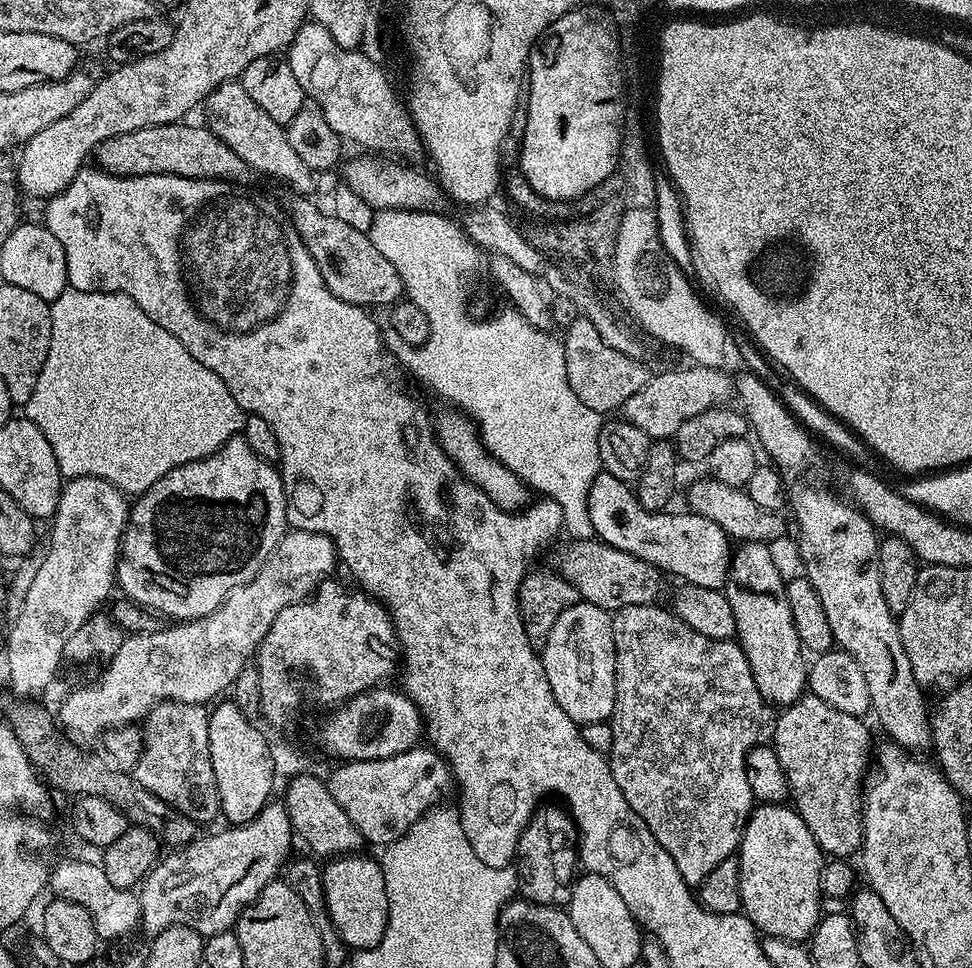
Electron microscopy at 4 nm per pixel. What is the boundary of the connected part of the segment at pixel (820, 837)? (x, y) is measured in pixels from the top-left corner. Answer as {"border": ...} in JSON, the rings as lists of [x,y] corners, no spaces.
{"border":[[[811,694],[801,696],[781,712],[784,713],[772,728],[770,743],[778,754],[778,762],[782,762],[791,803],[810,834],[814,834],[814,842],[818,842],[821,852],[832,858],[852,858],[862,848],[862,784],[860,788],[856,780],[869,775],[868,760],[870,764],[874,756],[872,736],[861,717],[836,710]]]}

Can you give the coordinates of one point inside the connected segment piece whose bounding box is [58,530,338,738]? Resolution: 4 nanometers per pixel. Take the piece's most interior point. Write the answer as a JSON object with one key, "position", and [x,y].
{"position":[194,661]}

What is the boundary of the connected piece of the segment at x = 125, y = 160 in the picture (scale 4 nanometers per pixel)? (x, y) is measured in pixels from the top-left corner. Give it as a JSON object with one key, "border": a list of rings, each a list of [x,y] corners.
{"border":[[[189,122],[163,124],[142,130],[130,130],[130,134],[118,134],[114,138],[106,138],[106,142],[96,145],[94,160],[97,160],[99,171],[108,172],[111,176],[181,176],[195,180],[230,180],[244,182],[250,176],[250,169],[226,142],[222,142],[207,128]]]}

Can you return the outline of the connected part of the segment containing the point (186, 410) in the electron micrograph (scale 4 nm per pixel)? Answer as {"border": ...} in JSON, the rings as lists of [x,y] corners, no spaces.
{"border":[[[67,287],[57,300],[51,301],[50,307],[50,350],[46,354],[46,362],[42,362],[42,374],[38,374],[34,394],[30,394],[30,402],[22,405],[22,412],[27,420],[38,426],[38,430],[42,430],[46,442],[50,442],[50,450],[54,450],[54,458],[58,458],[61,477],[73,480],[79,476],[93,476],[110,482],[119,492],[142,494],[154,486],[158,478],[170,474],[170,470],[189,464],[192,460],[212,456],[243,429],[246,413],[238,406],[238,402],[234,402],[234,394],[226,390],[226,382],[222,382],[214,370],[206,370],[206,366],[202,366],[202,362],[198,362],[198,358],[194,358],[194,354],[190,354],[190,350],[186,350],[186,346],[182,346],[182,342],[178,342],[170,330],[162,330],[162,326],[158,326],[158,322],[148,317],[138,302],[134,302],[134,298],[121,292],[83,292]]]}

